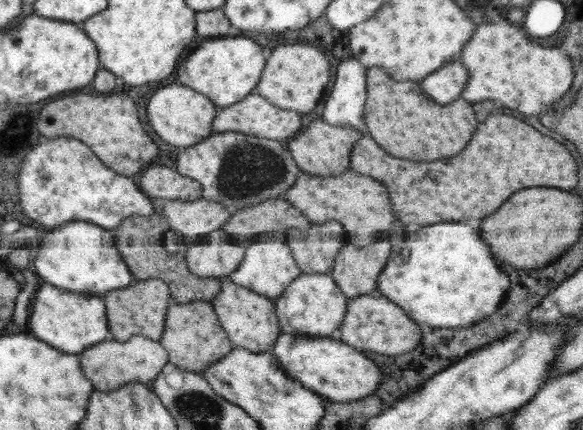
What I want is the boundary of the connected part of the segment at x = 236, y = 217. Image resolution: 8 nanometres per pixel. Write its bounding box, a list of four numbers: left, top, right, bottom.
[221,197,311,238]

